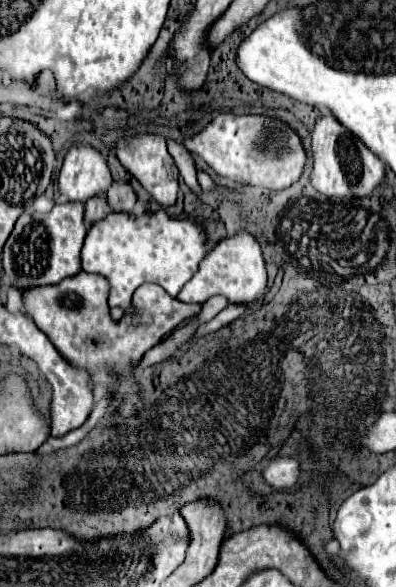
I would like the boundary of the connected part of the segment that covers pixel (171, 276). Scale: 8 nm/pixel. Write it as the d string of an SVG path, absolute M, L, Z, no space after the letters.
M165 209L147 211L143 215L125 211L109 213L87 231L81 251L81 269L105 275L111 283L109 307L121 307L123 313L131 313L131 297L143 283L157 283L175 297L197 273L199 263L207 255L207 243L209 237L201 223L193 219L171 219Z

